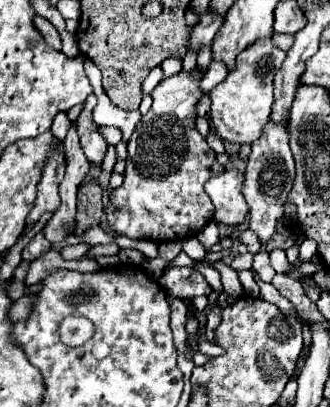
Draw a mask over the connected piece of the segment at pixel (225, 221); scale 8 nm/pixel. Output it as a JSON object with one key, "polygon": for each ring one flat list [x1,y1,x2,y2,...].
{"polygon":[[226,169,222,175,212,177,204,189,212,199,216,213,214,219,222,225,240,225,248,215,248,203,242,195,244,175,234,169]]}

